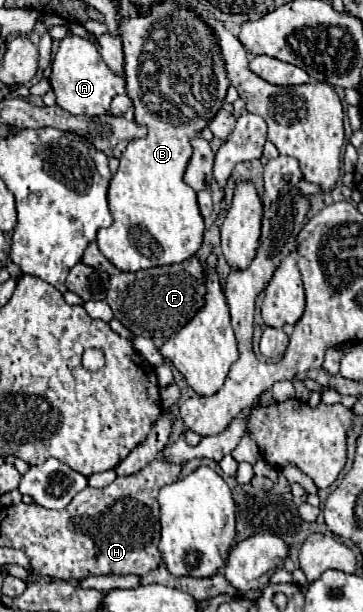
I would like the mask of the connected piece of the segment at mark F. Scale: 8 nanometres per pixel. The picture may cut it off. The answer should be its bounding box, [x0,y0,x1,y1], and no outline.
[107,256,205,340]

